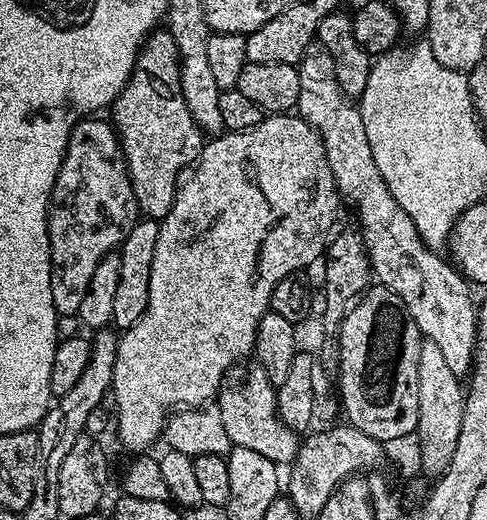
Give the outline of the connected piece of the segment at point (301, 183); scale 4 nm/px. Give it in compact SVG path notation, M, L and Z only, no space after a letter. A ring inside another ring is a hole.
M292 112L264 116L249 130L224 132L205 141L204 149L200 151L199 159L195 163L195 170L196 175L188 183L185 181L179 187L168 215L159 219L158 244L154 244L154 264L150 264L150 296L146 304L146 312L142 312L142 316L138 316L136 323L119 335L117 344L110 389L110 398L116 401L114 430L116 426L117 432L120 433L121 444L129 446L132 450L140 450L136 452L147 451L144 449L154 445L159 438L161 441L166 430L166 423L173 412L180 412L185 408L200 408L211 403L208 401L211 398L213 401L225 385L224 376L227 370L243 358L253 357L258 324L262 316L269 313L274 288L278 288L283 278L291 278L297 272L307 271L311 262L322 257L330 241L330 235L333 233L332 225L336 222L340 201L342 202L342 195L334 172L330 172L330 160L326 160L326 148L322 144L319 132L306 119Z

